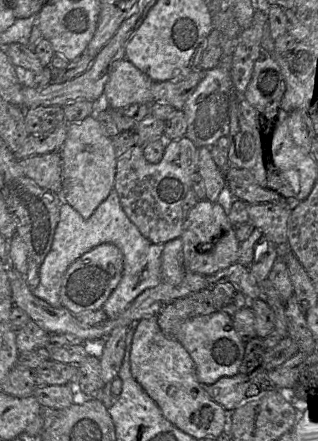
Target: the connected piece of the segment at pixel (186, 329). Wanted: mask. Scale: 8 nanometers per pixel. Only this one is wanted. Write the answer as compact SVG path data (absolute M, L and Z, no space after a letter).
M216 310L209 315L189 318L182 323L175 339L181 343L193 360L197 379L202 385L212 385L221 377L231 377L240 373L245 342L236 332L231 315Z

